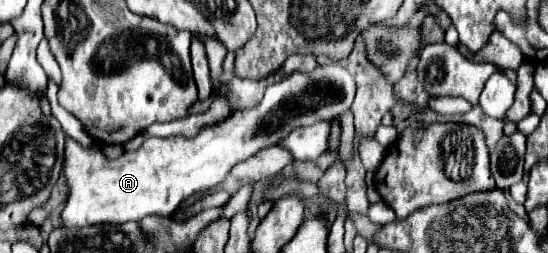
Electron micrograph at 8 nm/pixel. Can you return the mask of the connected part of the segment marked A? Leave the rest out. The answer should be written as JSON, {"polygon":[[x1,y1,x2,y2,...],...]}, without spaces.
{"polygon":[[320,64,312,72,296,70,282,82,268,86,258,106,236,110,226,120,204,126,194,138,148,138,140,150,124,152,116,160,108,160,100,148,84,148,66,138,64,172,70,192,62,212,64,224,82,228,142,220,148,214,172,216,184,200,222,184,232,166,258,150,278,146,296,128,330,122,344,114,350,110,354,96,356,82,344,68]]}

